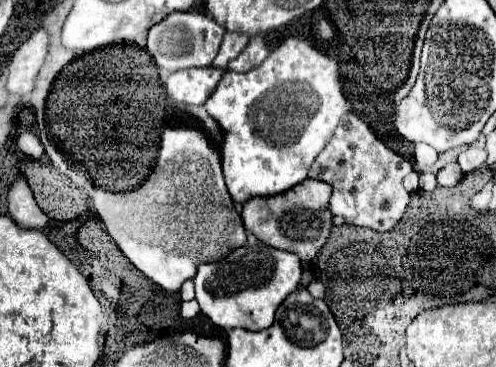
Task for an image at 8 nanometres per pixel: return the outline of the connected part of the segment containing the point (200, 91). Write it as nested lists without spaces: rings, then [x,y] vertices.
[[[158,67],[160,80],[166,90],[166,99],[171,106],[204,105],[206,99],[214,93],[226,69],[202,67],[186,71],[168,71]]]

